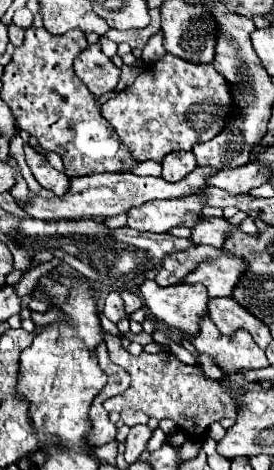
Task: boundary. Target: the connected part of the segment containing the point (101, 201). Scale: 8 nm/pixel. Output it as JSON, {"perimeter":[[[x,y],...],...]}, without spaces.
{"perimeter":[[[195,167],[181,183],[169,183],[161,177],[137,177],[133,173],[117,173],[117,175],[87,175],[71,179],[71,189],[63,197],[43,199],[33,197],[23,209],[33,217],[43,221],[53,219],[93,219],[93,217],[117,217],[121,213],[127,213],[133,207],[139,207],[153,199],[175,199],[175,197],[187,197],[193,195],[207,185],[209,175],[215,175],[219,169],[215,167]]]}

